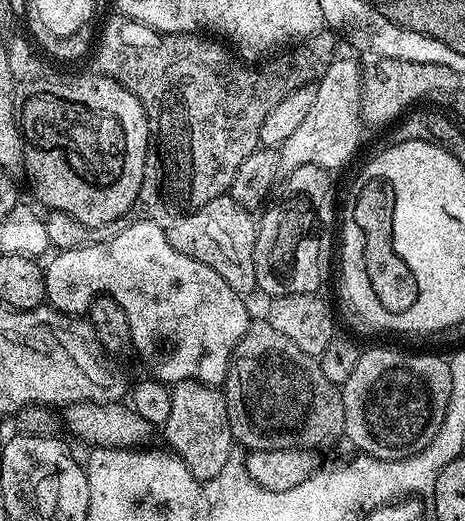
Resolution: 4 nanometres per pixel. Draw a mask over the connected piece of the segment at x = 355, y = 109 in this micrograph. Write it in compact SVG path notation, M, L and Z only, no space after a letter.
M337 59L315 82L314 104L306 119L278 149L278 165L291 171L303 165L317 165L329 171L337 171L356 153L360 145L360 75L362 69L352 61Z

